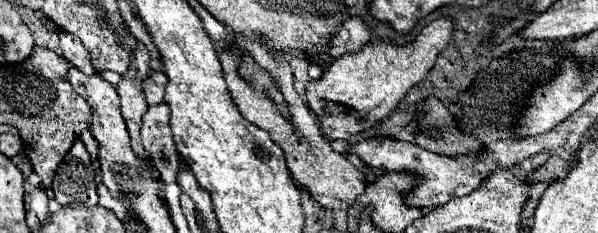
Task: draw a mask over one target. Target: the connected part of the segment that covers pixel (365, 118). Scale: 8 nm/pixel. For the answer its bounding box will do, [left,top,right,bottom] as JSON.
[305,17,455,141]

